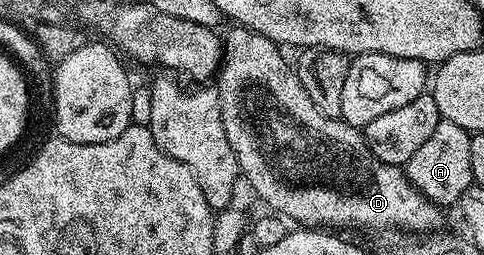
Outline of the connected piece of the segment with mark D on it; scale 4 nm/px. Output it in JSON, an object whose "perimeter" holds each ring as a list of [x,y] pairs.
{"perimeter":[[[233,27],[229,34],[223,37],[223,68],[215,81],[215,88],[221,100],[221,118],[223,119],[223,131],[227,131],[227,143],[231,143],[231,151],[235,151],[235,159],[241,168],[240,176],[249,180],[249,185],[270,205],[274,214],[288,219],[301,227],[324,227],[329,231],[345,231],[354,225],[357,229],[385,229],[381,231],[400,231],[410,235],[428,235],[436,233],[442,228],[441,213],[442,206],[428,201],[422,193],[414,189],[409,178],[405,176],[405,170],[400,165],[388,165],[373,157],[369,144],[365,141],[364,132],[358,126],[349,125],[346,121],[335,117],[325,117],[315,103],[311,103],[311,95],[303,91],[301,80],[296,68],[285,62],[282,46],[277,45],[271,39],[259,35],[255,31],[244,27]]]}

